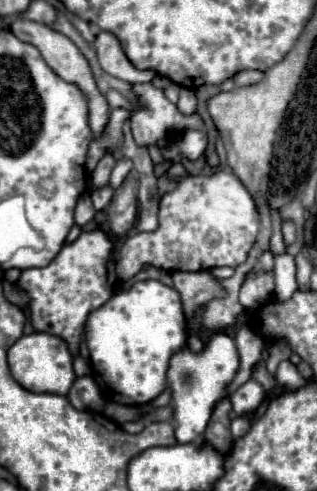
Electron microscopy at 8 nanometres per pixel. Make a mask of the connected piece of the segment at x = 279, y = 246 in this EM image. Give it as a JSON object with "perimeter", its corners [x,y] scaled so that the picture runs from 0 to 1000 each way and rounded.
{"perimeter":[[[886,426],[855,430],[858,446],[858,481],[852,489],[852,513],[868,521],[899,513],[902,499],[896,497],[893,481],[883,468],[886,460]]]}

